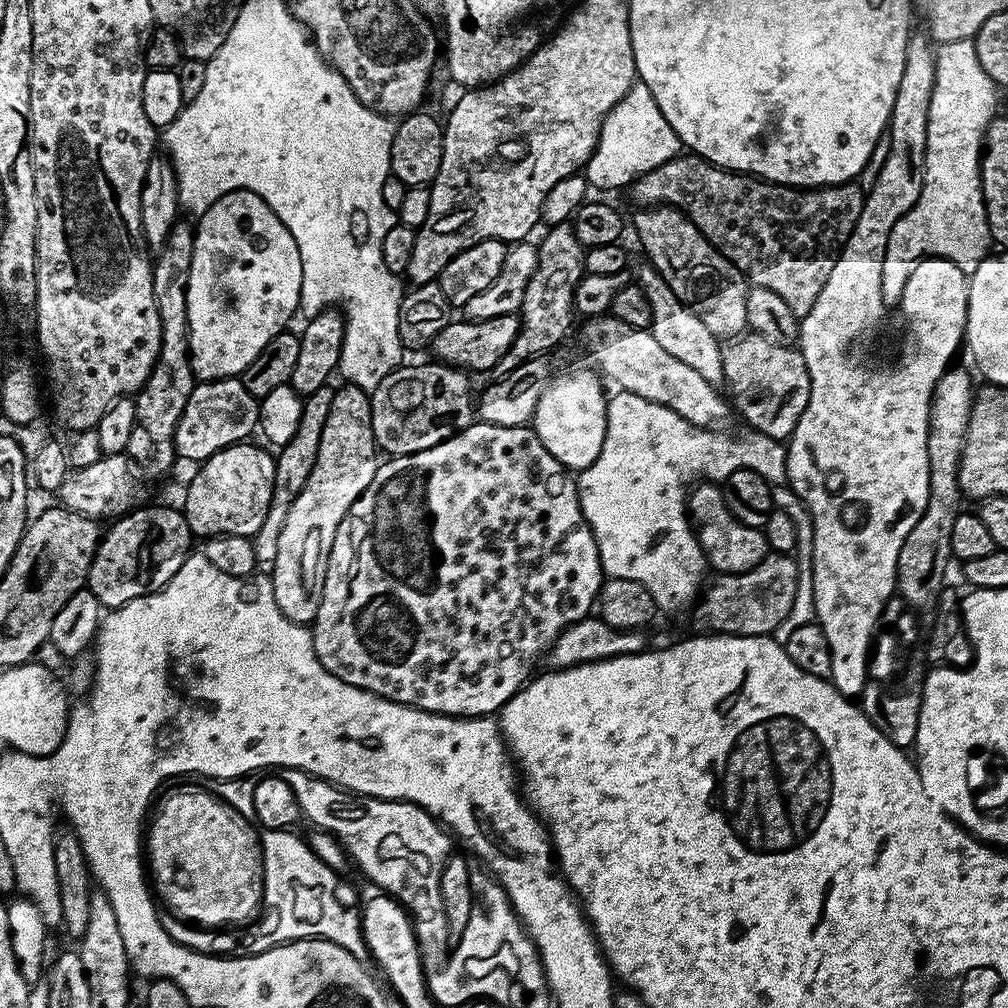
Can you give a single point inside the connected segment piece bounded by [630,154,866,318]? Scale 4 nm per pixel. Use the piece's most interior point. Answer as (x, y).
(786, 239)

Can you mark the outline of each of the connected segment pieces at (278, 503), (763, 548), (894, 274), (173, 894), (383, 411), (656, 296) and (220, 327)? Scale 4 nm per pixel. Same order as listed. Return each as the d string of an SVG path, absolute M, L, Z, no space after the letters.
M325 386L303 397L304 409L298 430L294 430L294 438L275 453L274 494L270 498L270 510L266 510L266 519L252 537L257 573L270 574L274 570L274 558L278 558L278 534L282 534L282 526L286 523L286 514L290 514L290 506L294 506L294 498L302 494L302 486L306 486L306 478L310 478L310 470L314 470L318 442L322 442L322 426L326 426L326 414L330 414L330 402L334 402L335 393L335 387Z
M697 483L688 493L686 511L696 541L704 551L704 559L713 569L717 568L717 573L745 572L761 564L764 557L769 555L768 539L764 537L763 531L738 522L726 506L723 491L715 483Z
M972 40L946 42L936 48L934 90L930 94L930 114L926 122L926 170L922 194L918 194L918 202L914 202L912 209L898 218L894 230L890 230L880 279L885 305L899 305L910 274L917 271L919 264L916 263L927 256L941 256L944 262L957 264L965 274L978 270L980 263L988 259L988 247L993 247L994 241L988 225L984 191L980 185L980 157L984 150L984 134L997 115L996 92L998 85L992 81L990 74L986 74L986 70L982 70L978 50Z
M192 778L176 788L164 800L160 813L152 820L152 829L146 832L146 864L155 895L162 907L160 916L168 916L176 924L204 936L204 952L234 954L234 920L248 916L256 910L262 889L252 886L244 892L243 876L264 877L264 852L258 850L254 832L261 827L261 819L244 812L230 798L216 790L216 780Z
M412 364L395 368L370 394L376 447L389 457L412 456L474 423L474 392L469 373L451 364Z
M644 262L641 266L638 283L648 300L648 309L652 315L650 331L654 338L658 338L658 346L662 346L662 350L666 350L674 358L686 362L686 366L690 366L696 373L702 374L706 382L715 386L723 385L722 344L717 336L710 334L710 330L706 330L702 318L698 318L698 314L691 312L682 303L678 294L670 290L662 274L658 274L658 270L652 267L651 263Z
M227 192L218 202L214 202L209 208L198 217L194 224L196 237L194 238L194 254L190 258L190 270L188 271L188 285L186 286L186 314L188 315L188 353L192 356L192 371L201 381L222 380L225 378L239 377L262 354L262 346L270 342L278 333L285 331L296 312L296 307L302 304L302 293L304 291L304 259L298 254L298 246L286 230L286 226L270 210L270 206L258 194L253 192Z

